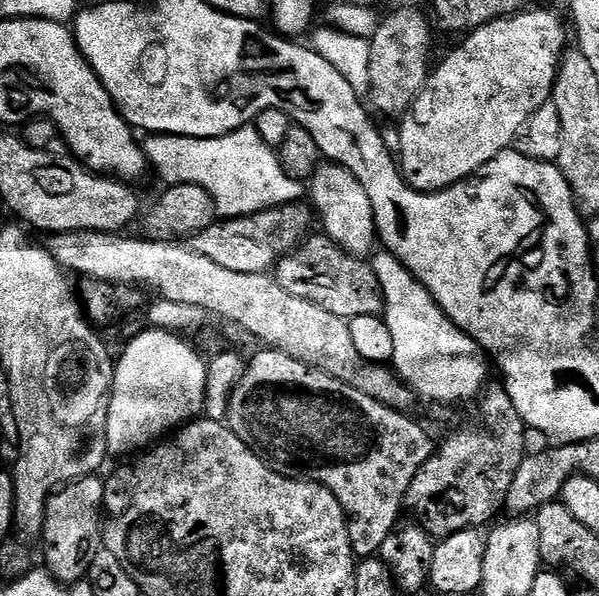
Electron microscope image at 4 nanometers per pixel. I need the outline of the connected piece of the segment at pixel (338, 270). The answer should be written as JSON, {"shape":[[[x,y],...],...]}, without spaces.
{"shape":[[[324,233],[310,234],[290,255],[277,260],[275,278],[287,293],[295,293],[295,297],[303,297],[303,301],[311,301],[311,305],[319,305],[319,309],[346,321],[364,315],[380,316],[385,305],[372,266],[364,258],[348,255]]]}

